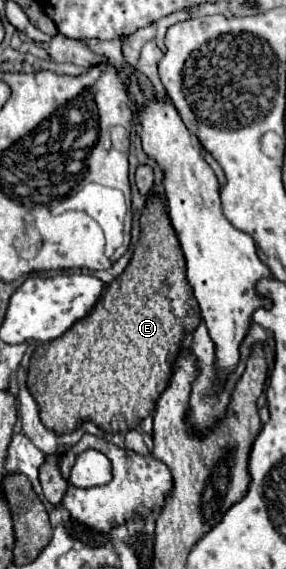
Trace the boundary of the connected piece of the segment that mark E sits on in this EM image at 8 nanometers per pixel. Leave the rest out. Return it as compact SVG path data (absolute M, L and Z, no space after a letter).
M150 195L140 217L140 241L124 273L106 285L84 323L76 321L64 335L36 347L30 357L28 389L40 407L42 423L64 433L90 419L112 431L112 419L122 417L128 429L136 429L154 411L186 337L200 321L166 205L162 197Z

